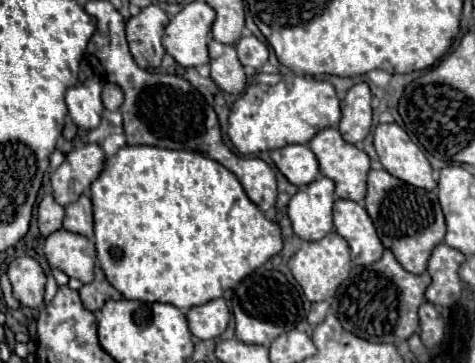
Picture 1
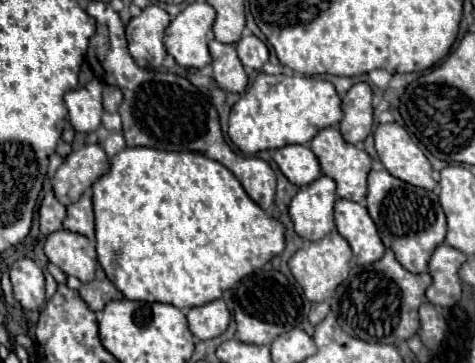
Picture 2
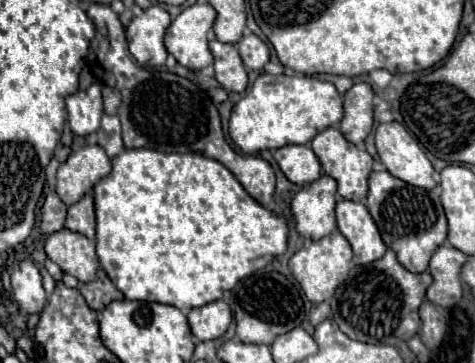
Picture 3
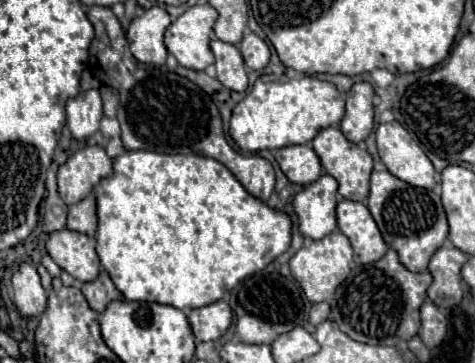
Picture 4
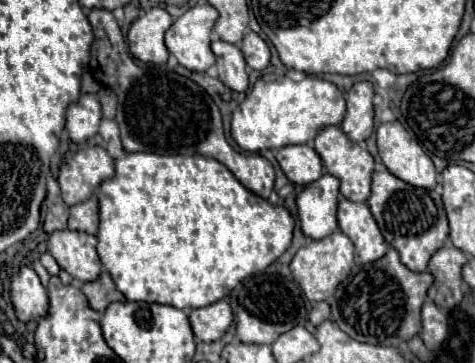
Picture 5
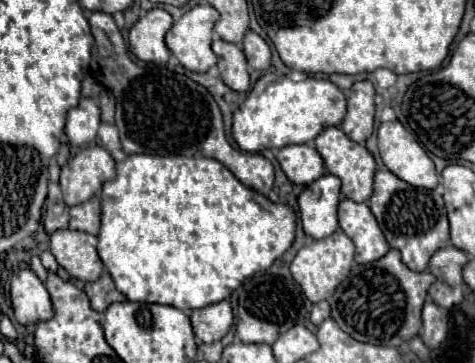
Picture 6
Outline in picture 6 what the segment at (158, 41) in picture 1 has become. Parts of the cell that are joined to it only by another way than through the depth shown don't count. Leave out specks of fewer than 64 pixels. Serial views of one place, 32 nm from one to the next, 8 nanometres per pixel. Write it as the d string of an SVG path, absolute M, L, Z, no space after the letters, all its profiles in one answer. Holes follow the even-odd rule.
M152 8L144 18L140 18L128 34L130 50L138 60L166 64L170 50L166 48L164 36L172 26L172 16L164 8Z

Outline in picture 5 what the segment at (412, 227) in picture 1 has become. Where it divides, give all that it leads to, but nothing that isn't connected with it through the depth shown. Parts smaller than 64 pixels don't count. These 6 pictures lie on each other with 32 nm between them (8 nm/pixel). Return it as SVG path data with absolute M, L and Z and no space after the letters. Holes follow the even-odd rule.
M388 170L374 172L368 206L386 242L400 252L402 264L408 266L412 272L424 272L432 254L442 248L448 238L448 220L442 206L440 188L424 190L406 184Z

